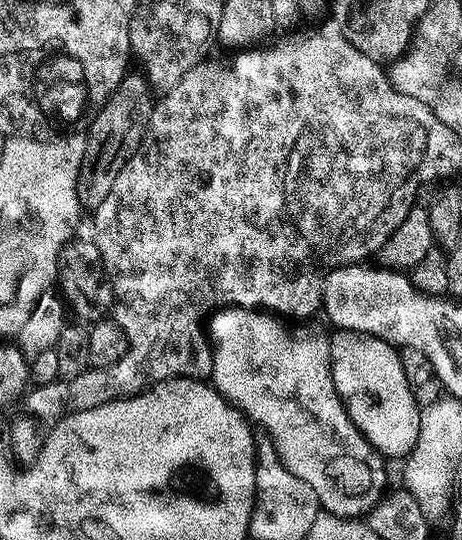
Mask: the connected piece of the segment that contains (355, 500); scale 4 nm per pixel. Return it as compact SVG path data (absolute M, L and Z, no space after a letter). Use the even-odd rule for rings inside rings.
M219 307L212 313L215 314L211 317L211 329L209 325L209 341L213 346L210 380L215 390L234 405L252 426L263 428L262 432L275 444L285 468L315 489L323 511L348 519L359 519L369 514L384 496L387 469L383 466L384 458L375 452L364 439L363 432L349 419L339 397L331 374L328 334L306 329L303 323L296 324L299 325L296 329L290 329L286 320L267 311Z

